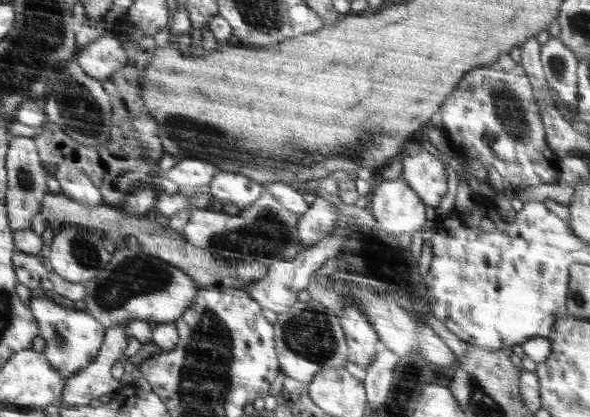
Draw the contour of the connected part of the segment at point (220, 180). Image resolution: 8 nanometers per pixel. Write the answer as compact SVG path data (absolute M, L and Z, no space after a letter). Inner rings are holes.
M219 171L210 181L207 189L216 200L230 209L244 208L252 205L262 191L262 185L250 177L232 172Z

